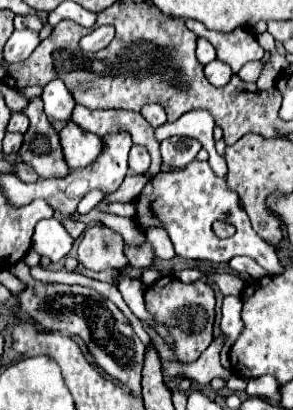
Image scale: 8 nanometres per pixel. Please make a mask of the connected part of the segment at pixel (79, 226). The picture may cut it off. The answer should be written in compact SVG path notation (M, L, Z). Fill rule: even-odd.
M63 218L61 220L63 222L63 226L67 228L67 232L73 236L73 238L79 238L79 234L83 234L83 230L85 230L85 224L81 222L81 220L71 220L71 218Z

